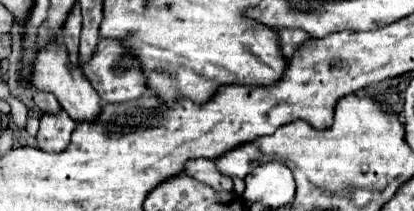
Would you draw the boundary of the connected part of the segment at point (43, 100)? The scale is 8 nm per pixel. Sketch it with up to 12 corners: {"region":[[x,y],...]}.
{"region":[[36,91],[34,103],[42,113],[60,113],[62,105],[52,93]]}

